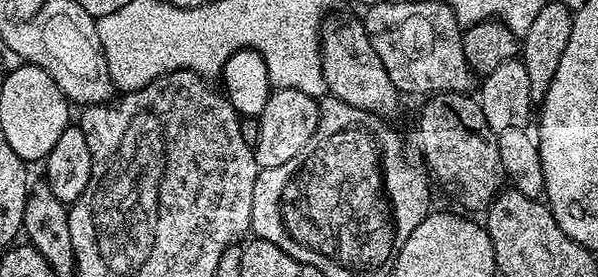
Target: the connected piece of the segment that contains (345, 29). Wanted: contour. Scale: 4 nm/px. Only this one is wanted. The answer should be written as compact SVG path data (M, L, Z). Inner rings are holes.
M358 16L334 17L324 24L319 43L328 94L349 103L349 107L357 107L384 119L390 118L390 113L399 105L401 94L393 87L389 71L381 67L381 59L377 51L373 51L373 43L369 43L362 20Z

